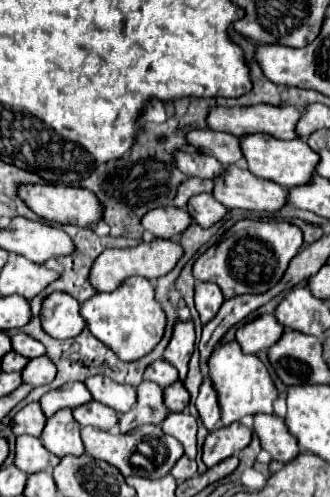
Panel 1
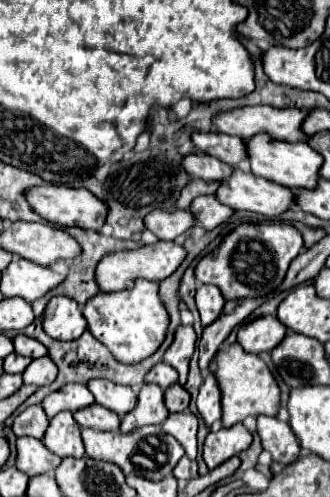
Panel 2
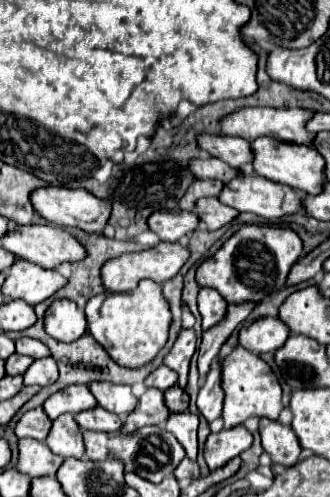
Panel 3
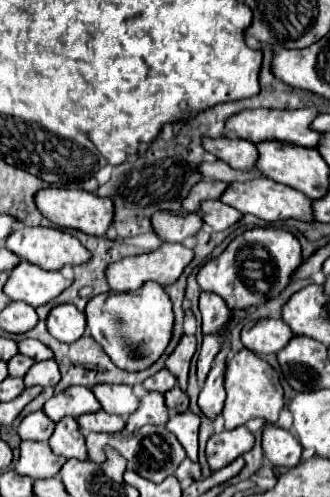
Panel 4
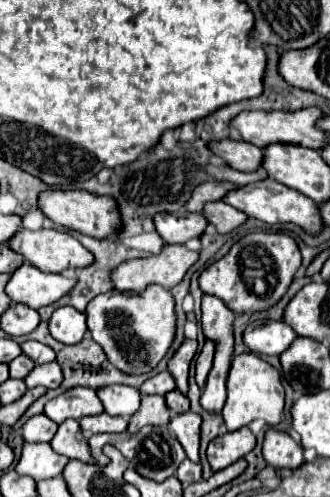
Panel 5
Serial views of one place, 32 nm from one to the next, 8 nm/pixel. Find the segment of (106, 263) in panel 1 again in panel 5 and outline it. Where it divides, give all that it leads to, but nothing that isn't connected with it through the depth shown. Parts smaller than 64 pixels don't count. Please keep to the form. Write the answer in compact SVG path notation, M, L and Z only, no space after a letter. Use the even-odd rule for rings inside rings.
M166 244L160 254L124 260L110 272L110 280L118 292L140 292L148 284L172 288L196 260L198 254L184 244Z

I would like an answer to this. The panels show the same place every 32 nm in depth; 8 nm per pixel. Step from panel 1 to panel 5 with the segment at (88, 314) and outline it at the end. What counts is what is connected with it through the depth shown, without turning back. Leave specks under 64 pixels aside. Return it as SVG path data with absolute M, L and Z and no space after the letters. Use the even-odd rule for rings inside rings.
M150 284L142 292L106 292L88 302L86 308L90 336L102 346L108 360L126 374L150 372L168 352L174 332L176 314L174 298L162 286Z

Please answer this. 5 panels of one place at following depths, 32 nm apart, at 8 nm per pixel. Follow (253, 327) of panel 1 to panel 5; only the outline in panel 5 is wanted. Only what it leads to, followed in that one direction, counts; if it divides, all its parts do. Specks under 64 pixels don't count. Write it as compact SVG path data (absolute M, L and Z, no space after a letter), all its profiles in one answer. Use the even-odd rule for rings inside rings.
M268 320L266 324L244 330L244 344L248 346L248 350L266 356L278 356L292 344L294 338L296 332L292 332L292 328L288 328L288 324L284 324L282 320Z

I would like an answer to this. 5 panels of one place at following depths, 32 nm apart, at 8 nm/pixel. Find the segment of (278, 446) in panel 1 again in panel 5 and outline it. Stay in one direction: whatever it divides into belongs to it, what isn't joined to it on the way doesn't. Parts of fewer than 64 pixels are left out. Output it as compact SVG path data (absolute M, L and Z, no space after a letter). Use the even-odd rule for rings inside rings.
M270 428L264 436L262 454L274 468L298 468L304 462L302 446L296 444L296 440L288 432L280 432L274 428Z

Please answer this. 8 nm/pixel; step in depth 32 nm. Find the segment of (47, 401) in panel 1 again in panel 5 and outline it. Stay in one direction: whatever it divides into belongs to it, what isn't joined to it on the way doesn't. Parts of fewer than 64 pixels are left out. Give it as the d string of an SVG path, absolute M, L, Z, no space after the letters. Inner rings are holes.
M70 388L68 392L52 398L46 404L44 414L56 424L60 424L66 418L80 420L80 416L94 416L94 414L100 414L102 410L104 406L100 404L92 388Z

